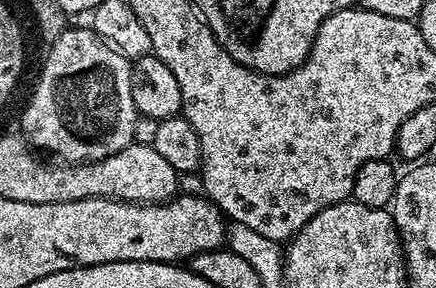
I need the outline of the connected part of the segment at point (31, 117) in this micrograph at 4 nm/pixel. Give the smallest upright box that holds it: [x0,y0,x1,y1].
[20,27,138,163]

